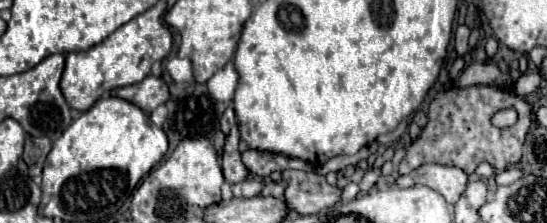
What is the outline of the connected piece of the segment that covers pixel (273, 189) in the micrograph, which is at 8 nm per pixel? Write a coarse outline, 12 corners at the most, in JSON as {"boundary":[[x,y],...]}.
{"boundary":[[284,182],[264,184],[262,196],[280,196],[284,194]]}

